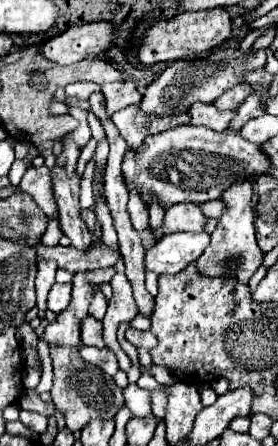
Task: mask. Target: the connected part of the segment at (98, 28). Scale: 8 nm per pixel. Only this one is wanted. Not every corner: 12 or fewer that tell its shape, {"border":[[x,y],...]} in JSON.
{"border":[[88,23],[44,41],[40,55],[70,65],[100,57],[112,23]]}

